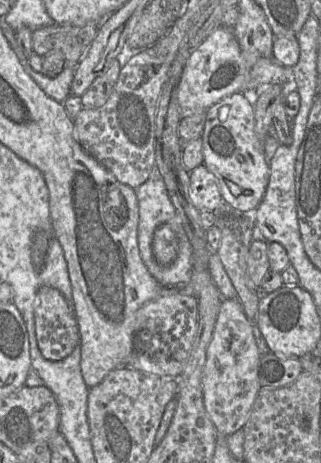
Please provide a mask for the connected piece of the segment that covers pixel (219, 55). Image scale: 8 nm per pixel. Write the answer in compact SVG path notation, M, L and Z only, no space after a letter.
M219 27L190 55L183 70L178 90L181 117L207 112L211 106L223 98L256 88L262 84L295 88L293 68L280 64L272 57L260 58L252 68L247 68L232 30L227 27Z

